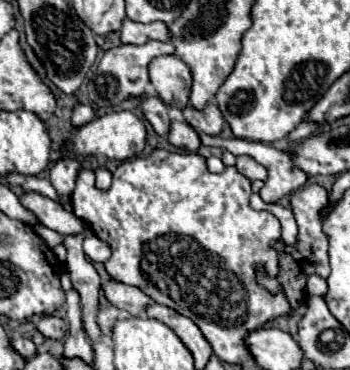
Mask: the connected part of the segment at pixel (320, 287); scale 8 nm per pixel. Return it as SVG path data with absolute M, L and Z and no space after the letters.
M317 275L309 277L309 281L307 281L307 293L323 297L327 293L327 281L323 277L317 277Z

